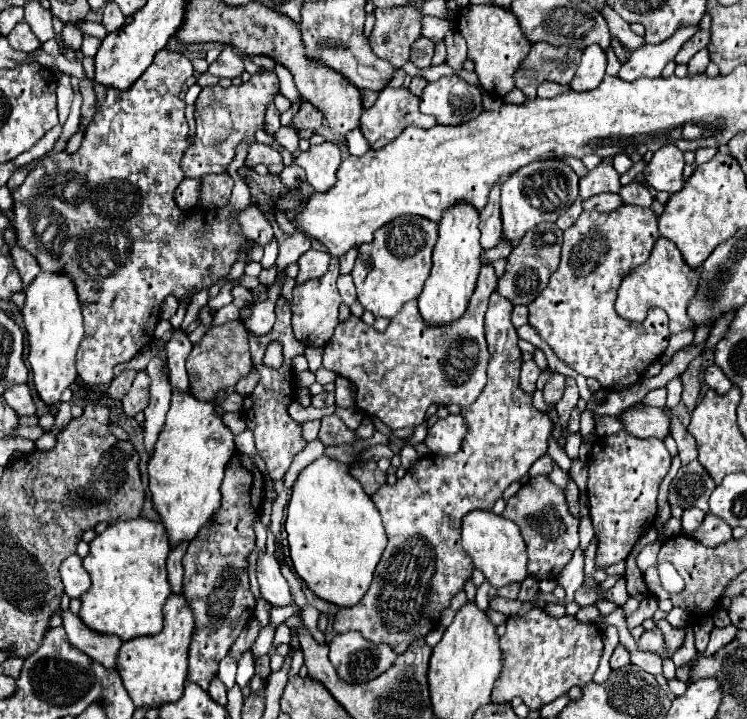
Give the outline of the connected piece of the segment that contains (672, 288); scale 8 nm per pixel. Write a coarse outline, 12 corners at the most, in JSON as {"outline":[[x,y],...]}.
{"outline":[[669,239],[623,279],[615,311],[643,321],[651,307],[669,315],[671,333],[695,323],[701,269]]}

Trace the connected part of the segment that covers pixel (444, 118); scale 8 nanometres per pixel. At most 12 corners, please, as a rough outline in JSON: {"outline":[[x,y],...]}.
{"outline":[[453,77],[429,83],[421,95],[421,113],[439,125],[475,119],[481,101],[453,95]]}

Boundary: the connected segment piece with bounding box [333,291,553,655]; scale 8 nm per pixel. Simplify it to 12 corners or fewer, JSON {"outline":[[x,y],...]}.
{"outline":[[513,305],[485,315],[489,381],[461,451],[371,495],[389,543],[337,633],[401,655],[473,569],[461,519],[547,453],[519,387]]}

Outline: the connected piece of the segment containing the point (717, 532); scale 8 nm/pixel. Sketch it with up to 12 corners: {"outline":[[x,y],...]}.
{"outline":[[707,513],[693,537],[705,547],[731,539],[731,527]]}

